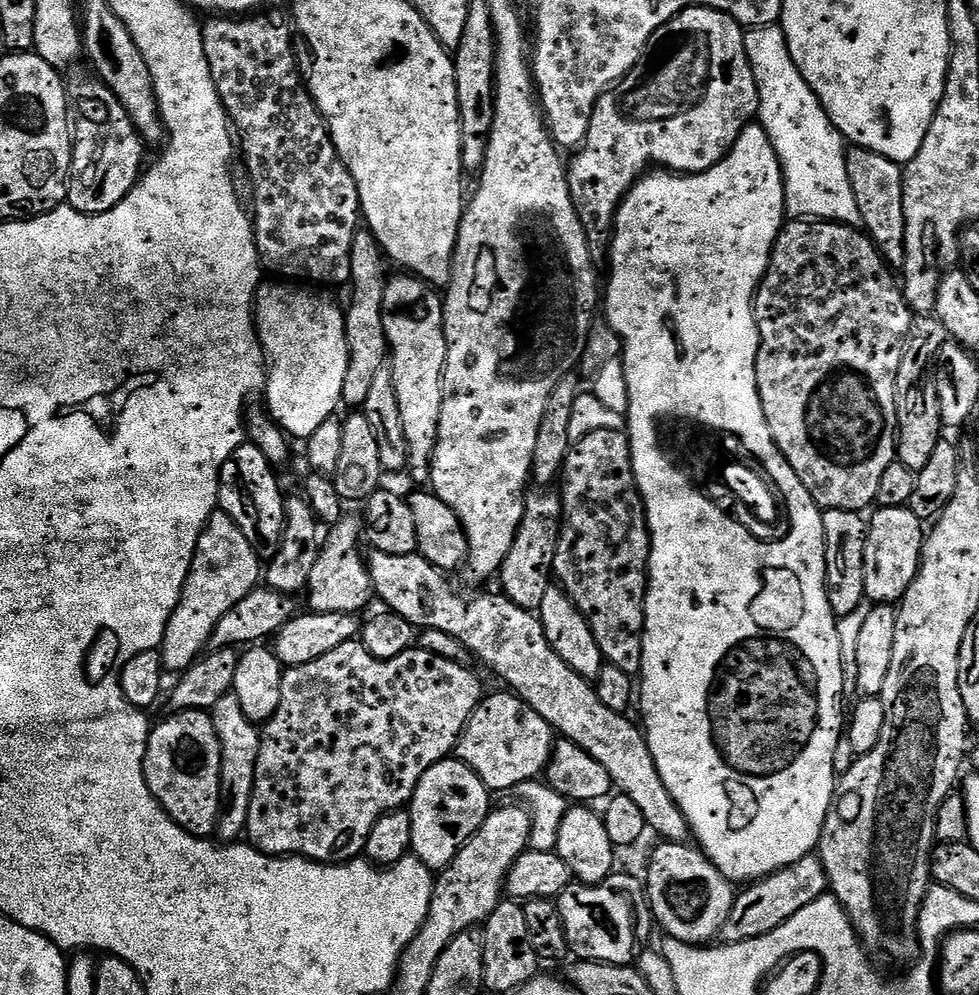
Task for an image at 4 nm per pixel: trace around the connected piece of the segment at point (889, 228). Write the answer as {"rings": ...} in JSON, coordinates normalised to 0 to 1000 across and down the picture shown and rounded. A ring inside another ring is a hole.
{"rings":[[[870,147],[864,156],[864,175],[868,175],[868,187],[872,191],[872,203],[876,203],[882,232],[891,240],[906,265],[915,271],[922,270],[925,239],[923,169],[901,155],[893,155],[893,151]]]}

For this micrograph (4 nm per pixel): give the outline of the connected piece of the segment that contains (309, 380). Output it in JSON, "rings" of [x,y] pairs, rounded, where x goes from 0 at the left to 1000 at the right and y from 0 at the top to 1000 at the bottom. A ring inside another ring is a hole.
{"rings":[[[286,283],[290,285],[274,285],[267,284],[261,290],[261,305],[259,307],[259,317],[261,319],[261,332],[266,336],[266,346],[270,350],[270,360],[274,367],[274,385],[272,387],[272,395],[274,394],[273,413],[279,422],[290,431],[295,439],[303,438],[306,444],[314,444],[321,436],[321,432],[325,432],[325,428],[329,428],[329,424],[340,421],[344,417],[343,409],[349,406],[349,384],[353,384],[353,372],[355,371],[355,345],[353,344],[353,332],[351,331],[351,315],[352,311],[343,307],[343,302],[339,297],[334,297],[334,292],[328,291],[323,287],[312,287],[306,283]]]}

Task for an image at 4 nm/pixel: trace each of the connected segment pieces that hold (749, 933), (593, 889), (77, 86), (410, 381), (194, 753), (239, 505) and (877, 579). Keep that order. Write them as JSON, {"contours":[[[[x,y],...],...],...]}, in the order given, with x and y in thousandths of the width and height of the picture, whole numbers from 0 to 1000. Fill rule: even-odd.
{"contours":[[[[837,859],[820,860],[815,862],[807,870],[803,870],[794,876],[788,876],[771,886],[765,887],[760,897],[753,899],[748,907],[746,923],[737,931],[734,944],[742,949],[753,949],[762,947],[766,943],[774,943],[778,939],[787,939],[799,931],[819,911],[827,911],[837,901],[843,899],[847,895],[846,879],[842,873],[842,868]]],[[[626,876],[612,890],[585,886],[577,891],[568,906],[583,960],[591,965],[619,966],[625,970],[645,968],[650,957],[648,921],[657,913],[659,916],[659,901],[655,887],[632,876]]],[[[97,75],[78,76],[68,81],[67,87],[76,134],[67,205],[90,217],[99,217],[130,199],[148,168],[149,146],[137,123],[133,123],[133,115],[129,115],[125,103],[121,103],[118,95]]],[[[404,275],[392,286],[392,331],[396,341],[398,355],[398,384],[402,388],[402,396],[407,400],[407,412],[411,420],[411,432],[415,436],[417,449],[417,470],[426,482],[426,487],[433,488],[438,485],[441,457],[447,444],[447,428],[451,416],[451,400],[454,399],[454,369],[458,345],[454,335],[454,303],[450,294],[442,286],[434,285],[427,277],[420,275]]],[[[182,716],[173,721],[152,735],[147,781],[155,801],[179,828],[195,840],[216,841],[225,825],[225,743],[212,716]]],[[[250,444],[237,453],[225,469],[224,514],[230,515],[251,537],[251,545],[267,561],[277,561],[286,551],[286,541],[290,537],[292,518],[292,498],[286,495],[286,486],[282,483],[280,467],[256,444]]],[[[895,511],[886,524],[885,553],[880,561],[880,589],[883,598],[892,608],[910,607],[922,603],[925,593],[934,585],[940,572],[940,558],[944,552],[945,524],[927,512]]]]}

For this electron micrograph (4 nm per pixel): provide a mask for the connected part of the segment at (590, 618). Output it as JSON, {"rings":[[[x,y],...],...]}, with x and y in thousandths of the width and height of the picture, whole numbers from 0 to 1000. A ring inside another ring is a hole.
{"rings":[[[611,431],[587,443],[576,465],[570,497],[574,526],[564,566],[567,582],[604,629],[618,664],[641,679],[653,680],[658,652],[658,602],[662,596],[662,562],[666,546],[658,503],[650,487],[640,433]]]}

